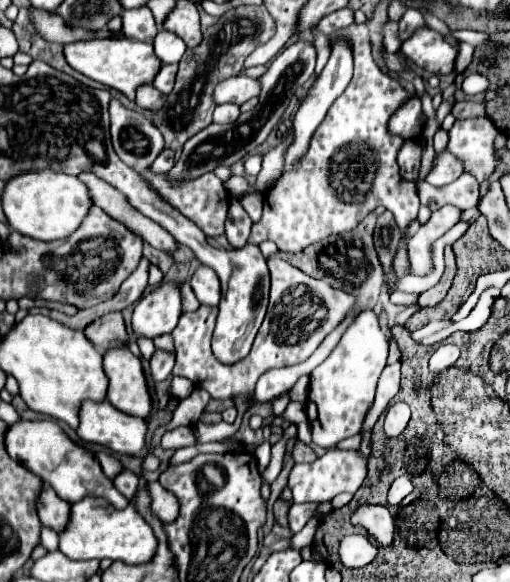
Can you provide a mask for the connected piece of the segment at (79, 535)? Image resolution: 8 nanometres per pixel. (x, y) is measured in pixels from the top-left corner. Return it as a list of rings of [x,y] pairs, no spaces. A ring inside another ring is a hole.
[[[84,497],[78,505],[72,505],[70,523],[66,531],[60,533],[60,551],[70,559],[112,559],[130,565],[142,565],[154,559],[158,549],[158,539],[152,527],[136,509],[136,501],[130,499],[126,509],[114,509],[104,499]]]

